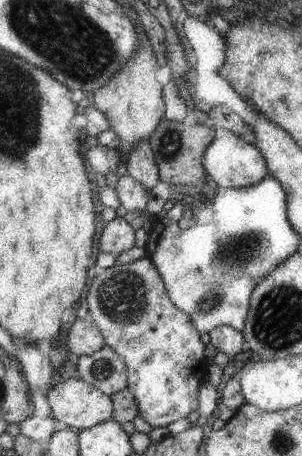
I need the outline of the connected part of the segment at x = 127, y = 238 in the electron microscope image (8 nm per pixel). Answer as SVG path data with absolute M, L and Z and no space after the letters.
M116 216L105 224L103 235L100 235L101 251L109 252L116 257L133 247L135 247L135 229L124 218Z

